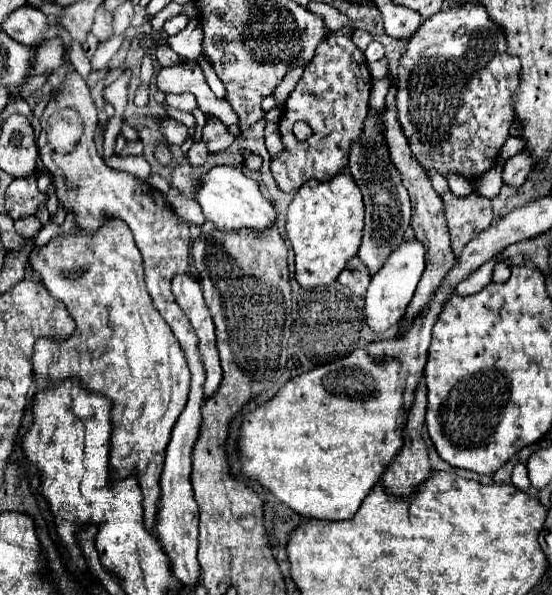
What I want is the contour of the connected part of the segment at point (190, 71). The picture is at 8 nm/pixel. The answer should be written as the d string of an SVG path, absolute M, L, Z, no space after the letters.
M184 59L180 65L174 67L162 67L156 77L156 86L164 93L184 93L190 91L194 93L200 109L204 115L214 115L218 117L224 125L234 125L238 123L236 113L228 105L228 101L220 101L214 97L210 91L204 73L196 61Z

